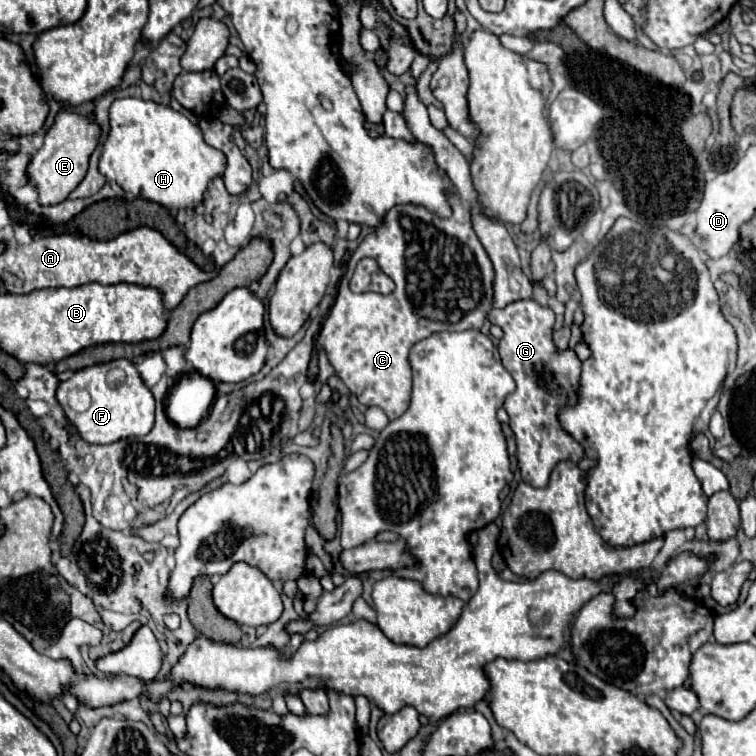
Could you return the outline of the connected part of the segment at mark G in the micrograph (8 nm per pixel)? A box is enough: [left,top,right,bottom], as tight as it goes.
[489,300,585,488]

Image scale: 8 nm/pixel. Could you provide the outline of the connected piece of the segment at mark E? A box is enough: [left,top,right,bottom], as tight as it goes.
[27,110,99,206]

